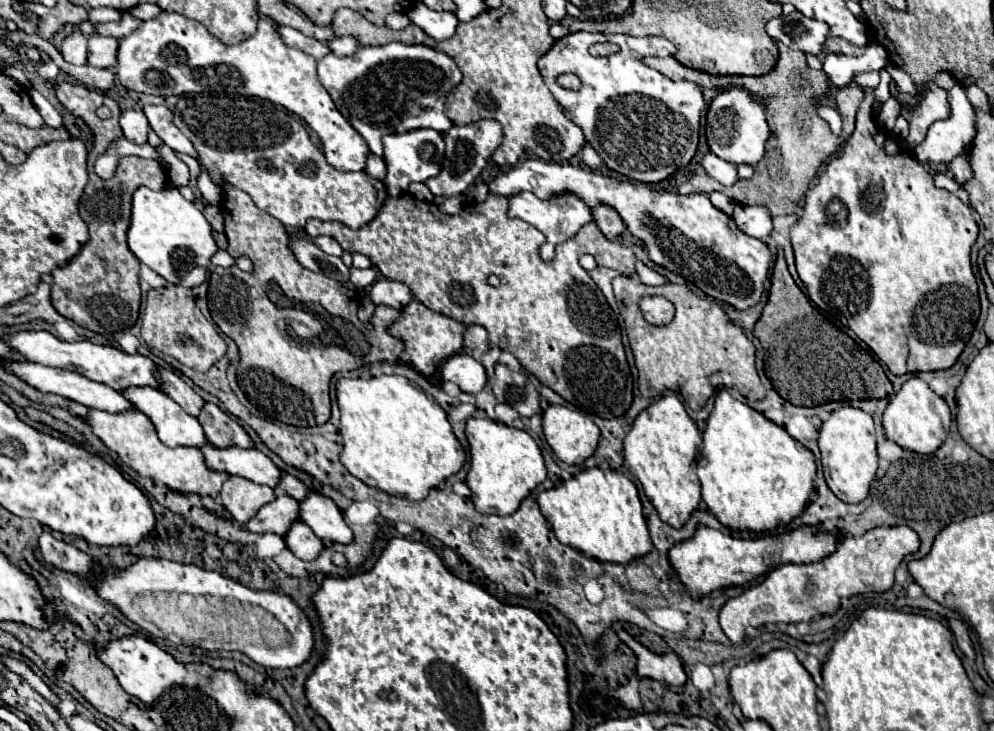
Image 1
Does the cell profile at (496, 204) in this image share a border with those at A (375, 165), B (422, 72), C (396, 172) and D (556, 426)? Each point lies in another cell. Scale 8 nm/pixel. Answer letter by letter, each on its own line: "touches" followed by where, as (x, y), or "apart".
A: apart
B: apart
C: touches (397, 194)
D: touches (580, 410)

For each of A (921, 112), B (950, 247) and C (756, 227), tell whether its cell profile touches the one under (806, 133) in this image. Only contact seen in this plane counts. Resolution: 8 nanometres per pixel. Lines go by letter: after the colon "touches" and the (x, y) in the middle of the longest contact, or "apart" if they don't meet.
A: apart
B: touches (853, 127)
C: touches (755, 205)

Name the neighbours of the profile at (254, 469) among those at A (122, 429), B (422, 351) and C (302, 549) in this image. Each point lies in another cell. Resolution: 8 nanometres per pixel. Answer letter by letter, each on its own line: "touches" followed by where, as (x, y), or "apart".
A: touches (209, 466)
B: apart
C: apart

